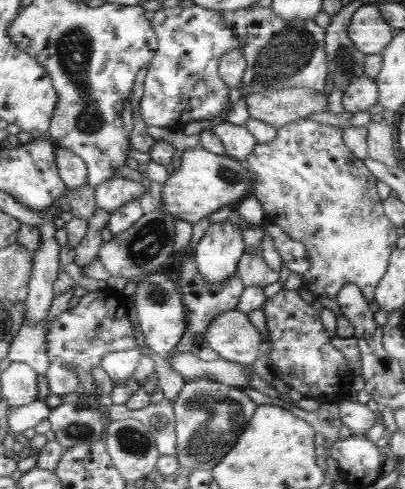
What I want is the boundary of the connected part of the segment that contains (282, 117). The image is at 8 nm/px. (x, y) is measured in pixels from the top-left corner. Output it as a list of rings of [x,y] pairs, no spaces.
[[[304,87],[266,90],[264,92],[250,94],[245,98],[251,119],[262,121],[262,123],[276,129],[293,123],[293,121],[298,119],[309,118],[314,112],[328,110],[328,96],[325,95],[325,91],[316,93],[314,89],[304,89]]]

